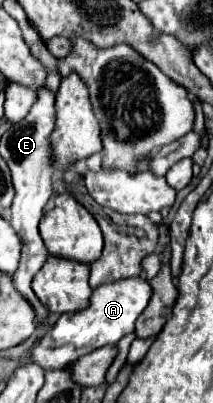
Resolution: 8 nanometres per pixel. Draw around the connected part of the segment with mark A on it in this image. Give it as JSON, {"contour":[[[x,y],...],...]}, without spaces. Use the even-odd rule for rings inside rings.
{"contour":[[[144,276],[122,278],[110,284],[102,284],[92,292],[90,306],[76,314],[62,314],[54,328],[40,340],[40,344],[32,350],[32,360],[40,364],[44,370],[64,368],[66,364],[78,360],[84,354],[90,354],[96,348],[106,344],[116,344],[122,336],[134,332],[134,322],[148,306],[152,298],[152,286]]]}

